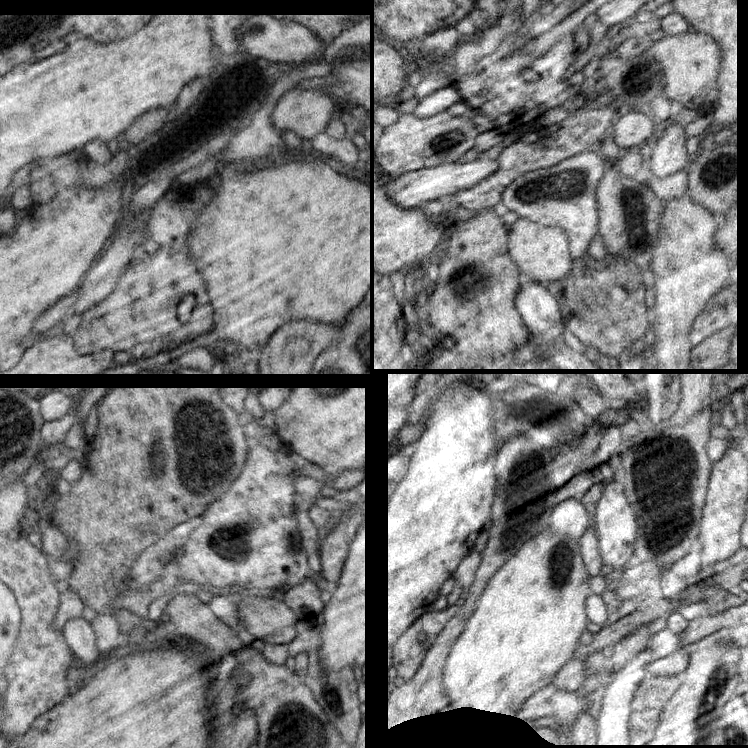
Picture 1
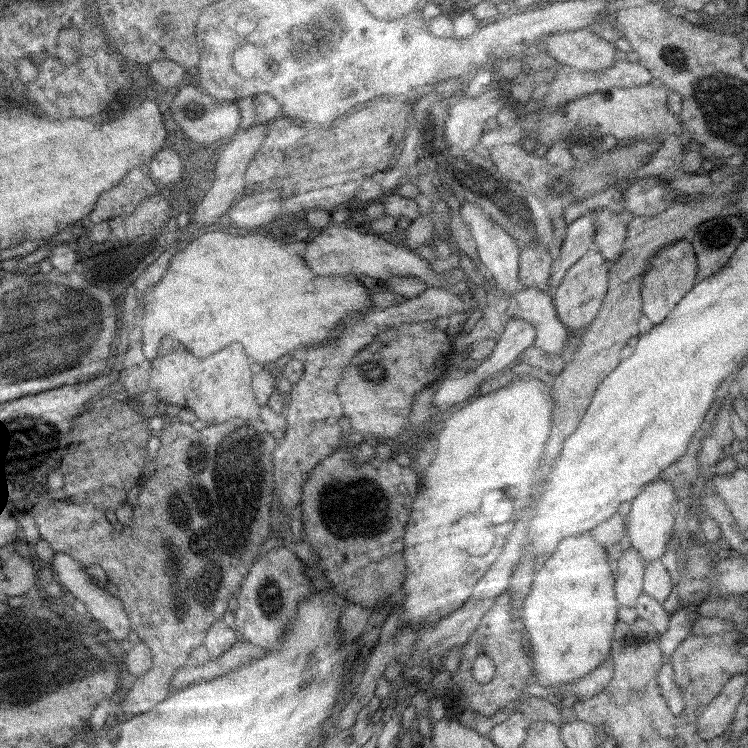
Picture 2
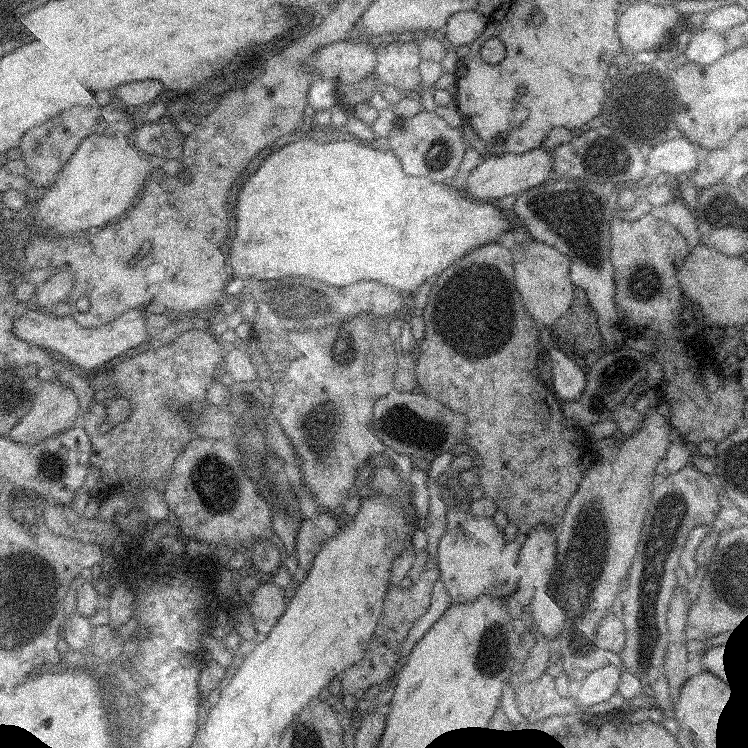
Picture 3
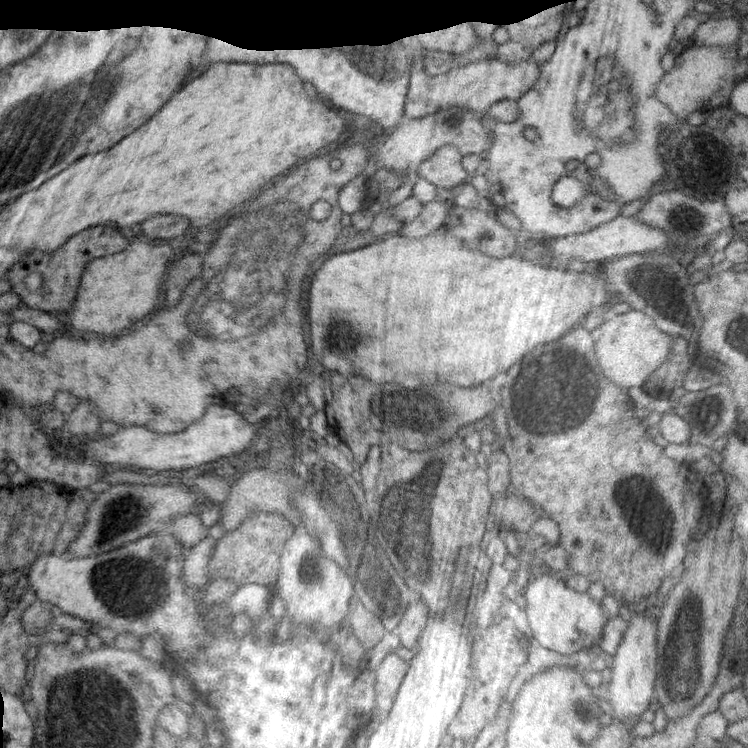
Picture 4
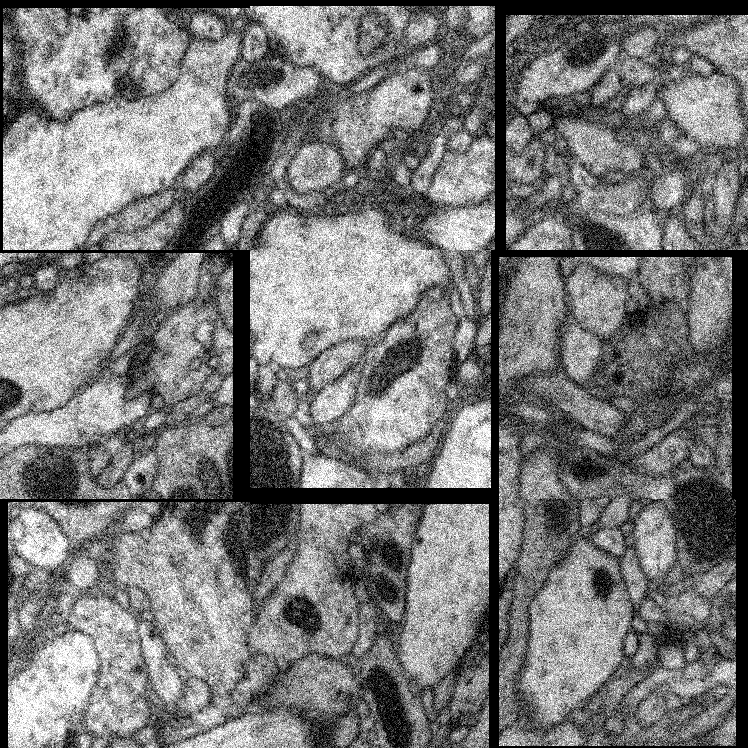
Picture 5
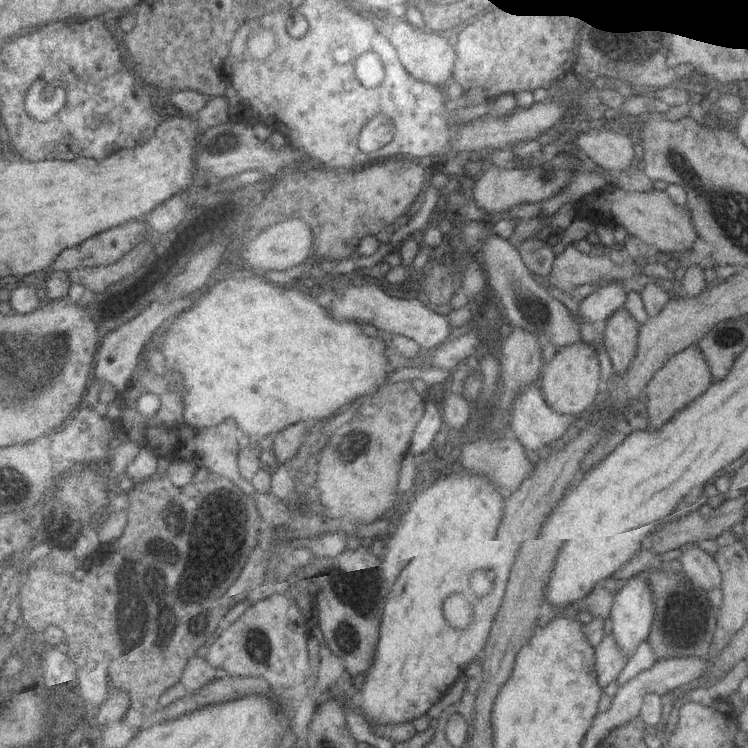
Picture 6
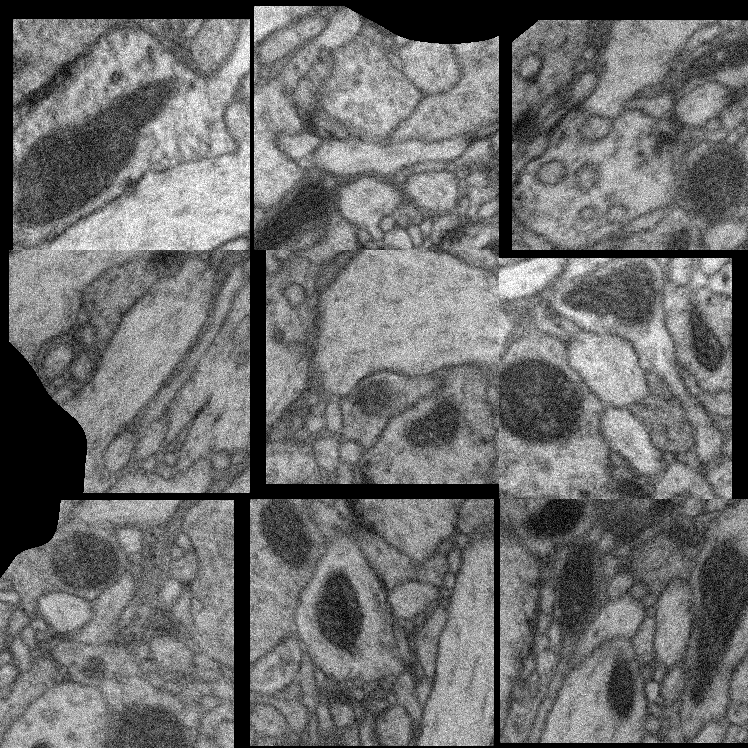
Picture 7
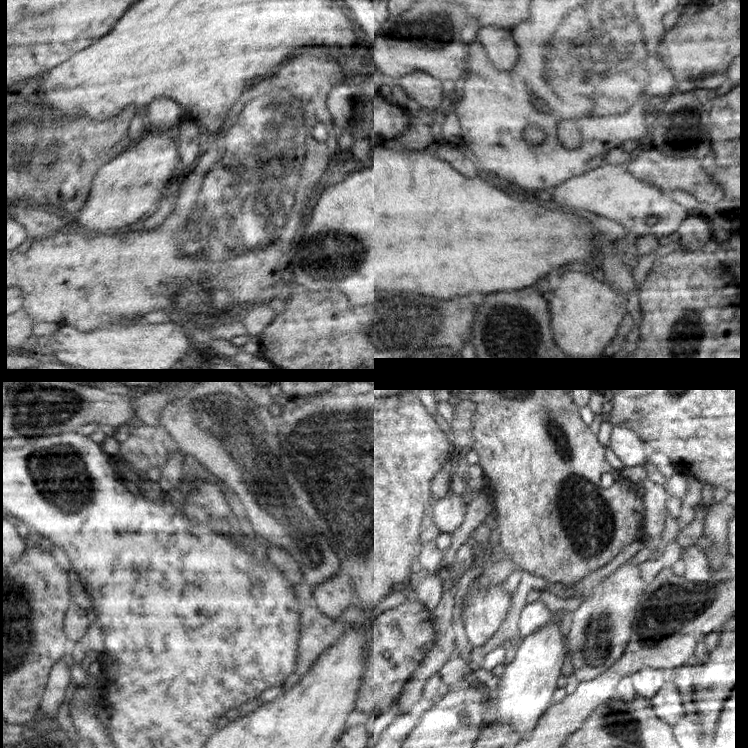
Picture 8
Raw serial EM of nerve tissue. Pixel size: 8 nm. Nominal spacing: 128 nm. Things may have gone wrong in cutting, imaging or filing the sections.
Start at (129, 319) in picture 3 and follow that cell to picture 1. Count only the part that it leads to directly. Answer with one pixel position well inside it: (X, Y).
(52, 365)

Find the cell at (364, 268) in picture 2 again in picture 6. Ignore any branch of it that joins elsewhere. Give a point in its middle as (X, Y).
(410, 318)

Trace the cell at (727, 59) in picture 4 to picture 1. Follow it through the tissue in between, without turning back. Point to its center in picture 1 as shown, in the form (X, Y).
(620, 10)

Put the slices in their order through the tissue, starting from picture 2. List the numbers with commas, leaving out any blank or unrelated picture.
2, 6, 5, 1, 7, 3, 4, 8

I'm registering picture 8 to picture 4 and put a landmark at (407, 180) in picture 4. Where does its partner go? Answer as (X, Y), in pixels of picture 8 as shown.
(385, 91)

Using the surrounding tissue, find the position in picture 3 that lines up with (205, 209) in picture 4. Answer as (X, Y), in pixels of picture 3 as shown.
(174, 77)

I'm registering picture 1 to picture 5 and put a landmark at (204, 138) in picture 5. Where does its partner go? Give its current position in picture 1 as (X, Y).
(164, 90)

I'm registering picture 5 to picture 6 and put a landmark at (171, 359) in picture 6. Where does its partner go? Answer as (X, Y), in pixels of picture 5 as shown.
(205, 319)

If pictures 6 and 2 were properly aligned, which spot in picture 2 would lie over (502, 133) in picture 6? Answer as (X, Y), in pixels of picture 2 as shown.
(472, 50)

